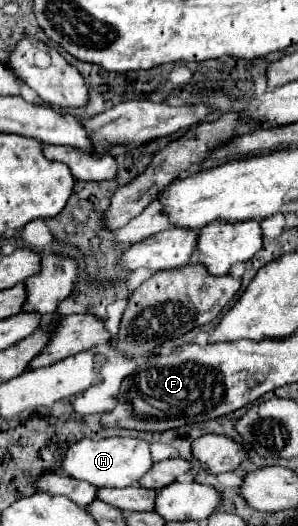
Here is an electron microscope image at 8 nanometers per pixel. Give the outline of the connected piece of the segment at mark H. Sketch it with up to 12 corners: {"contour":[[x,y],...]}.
{"contour":[[83,438],[61,470],[97,488],[125,488],[151,468],[139,438]]}

